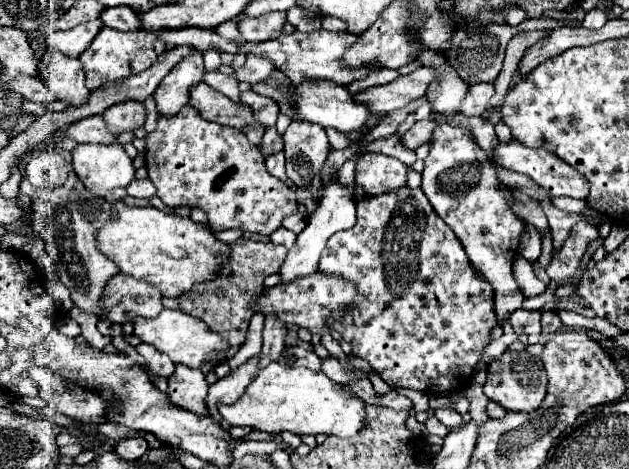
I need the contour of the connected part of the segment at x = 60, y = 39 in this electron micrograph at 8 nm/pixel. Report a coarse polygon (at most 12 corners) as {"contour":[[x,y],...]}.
{"contour":[[92,19],[70,31],[54,31],[40,59],[54,51],[80,57],[102,29]]}

